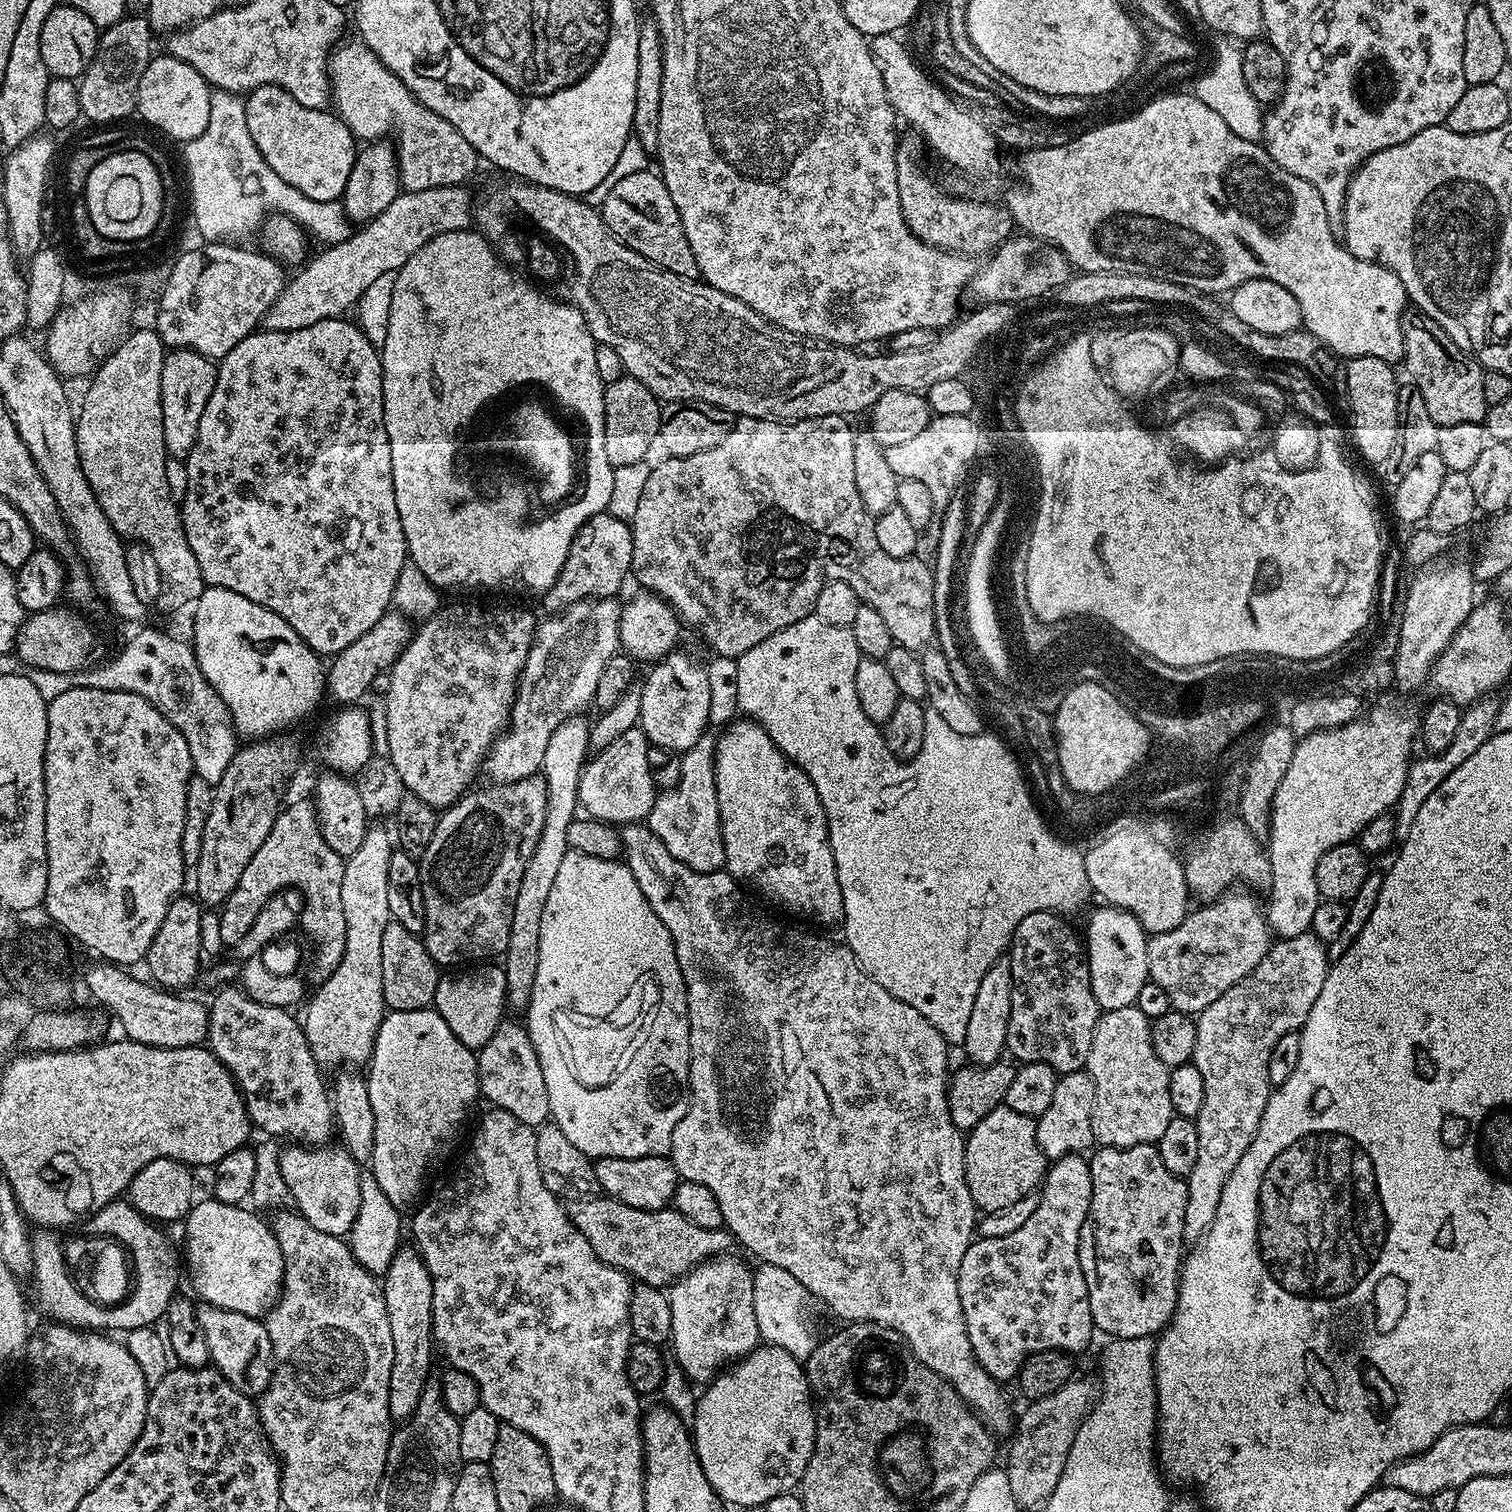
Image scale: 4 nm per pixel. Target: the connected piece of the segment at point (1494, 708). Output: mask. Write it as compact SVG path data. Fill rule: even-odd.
M1495 695L1480 697L1461 711L1454 740L1450 742L1450 746L1446 746L1444 752L1424 754L1421 760L1416 758L1409 763L1406 784L1402 786L1400 801L1394 809L1396 820L1410 820L1413 823L1414 818L1418 818L1418 810L1422 810L1422 802L1426 802L1426 798L1430 798L1430 794L1434 794L1434 790L1442 786L1445 778L1454 774L1454 770L1458 770L1458 766L1462 766L1462 762L1466 762L1466 758L1470 758L1470 754L1474 754L1474 750L1478 750L1478 746L1482 746L1482 742L1486 742L1494 734L1494 718L1498 718L1499 709L1500 700Z

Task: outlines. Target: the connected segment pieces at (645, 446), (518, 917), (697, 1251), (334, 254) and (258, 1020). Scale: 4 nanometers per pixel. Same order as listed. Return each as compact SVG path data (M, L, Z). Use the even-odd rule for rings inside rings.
M625 375L618 382L610 382L604 390L604 433L606 434L606 458L613 468L631 466L634 462L648 460L652 444L657 443L662 419L662 404L656 395L638 382L638 378Z
M584 718L564 720L558 730L554 730L546 754L542 758L540 772L548 786L546 802L546 822L542 834L536 843L530 862L522 874L522 883L518 886L518 898L514 898L514 918L510 918L510 942L502 957L502 967L506 974L506 1004L509 1009L523 1013L532 1001L534 977L538 975L538 942L542 942L542 913L546 911L546 902L550 902L550 889L554 886L554 877L562 858L569 852L566 830L570 822L577 819L580 795L578 782L584 765L590 756L588 746L589 721Z
M597 1194L572 1198L572 1201L567 1201L566 1211L576 1229L582 1234L582 1238L590 1242L590 1246L600 1255L602 1262L614 1266L633 1281L649 1284L655 1288L667 1289L691 1268L697 1268L700 1263L712 1256L727 1253L731 1249L728 1247L733 1247L734 1244L731 1232L724 1228L706 1230L694 1226L694 1222L682 1218L682 1214L678 1214L671 1206L658 1210L638 1210L634 1206L626 1206L626 1202L618 1202L613 1196Z
M464 184L434 186L430 190L401 191L399 196L367 224L357 227L341 244L325 247L299 269L296 277L285 283L284 289L266 310L262 324L269 332L306 330L314 322L345 315L347 308L355 309L363 291L390 271L399 272L406 262L426 242L438 234L463 232L474 220L474 199Z
M225 986L215 993L216 996L213 1000L210 1000L208 1004L208 1039L206 1041L207 1047L211 1052L215 1054L223 1062L229 1070L232 1071L232 1075L236 1078L236 1086L240 1090L240 1095L244 1098L244 1105L248 1111L248 1119L252 1121L253 1125L257 1129L260 1128L272 1138L283 1138L282 1136L289 1136L289 1141L297 1144L303 1144L305 1146L324 1146L329 1143L328 1140L333 1139L334 1136L334 1109L330 1099L329 1089L326 1087L326 1080L320 1077L322 1072L321 1065L316 1063L314 1054L310 1050L310 1046L306 1042L306 1034L304 1033L301 1021L296 1020L291 1015L293 1014L287 1008L279 1008L278 1006L266 1006L262 1002L254 1002L250 997L245 994L243 988L239 986Z

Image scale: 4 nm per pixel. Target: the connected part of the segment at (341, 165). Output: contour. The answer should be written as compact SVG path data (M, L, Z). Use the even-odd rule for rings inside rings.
M273 84L258 86L247 93L246 126L254 146L266 158L270 170L294 190L306 194L314 202L340 200L356 161L358 141L340 117L328 110L307 108L290 98L286 90Z

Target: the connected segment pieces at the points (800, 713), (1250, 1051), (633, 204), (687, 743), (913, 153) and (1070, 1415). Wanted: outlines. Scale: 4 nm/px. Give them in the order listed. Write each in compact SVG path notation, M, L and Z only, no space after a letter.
M814 614L794 622L794 626L786 626L786 630L784 630L784 752L808 775L810 782L814 782L815 790L818 792L819 800L822 802L824 813L828 819L828 837L831 840L831 849L834 851L834 862L838 871L838 886L842 887L842 906L844 907L844 919L842 921L842 929L844 928L844 936L842 935L843 943L847 944L848 949L854 954L860 969L870 978L874 978L874 982L878 982L878 986L882 986L882 990L894 994L894 998L906 1002L906 1006L914 1006L914 1010L918 1010L918 1014L922 1014L922 1018L926 1018L926 1022L930 1022L934 1026L934 1030L938 1030L938 1034L942 1034L949 1045L960 1046L963 1045L966 1038L966 1025L970 1023L970 1010L974 1010L974 998L978 994L978 986L982 983L982 977L985 976L986 970L990 970L990 966L994 966L996 960L1001 959L1007 953L1018 922L1022 922L1022 918L1026 918L1026 914L1034 914L1035 912L1055 910L1061 914L1069 914L1068 912L1082 907L1087 902L1088 896L1090 897L1090 889L1088 879L1086 878L1084 852L1081 849L1076 849L1072 844L1067 844L1064 840L1059 840L1048 829L1047 822L1040 817L1040 812L1036 809L1035 802L1032 801L1032 792L1028 789L1029 781L1026 779L1026 772L1020 769L1020 764L1016 761L1015 754L1007 748L1006 745L1008 744L999 735L996 735L996 737L988 736L989 734L978 736L957 734L955 730L950 730L950 726L946 726L946 722L942 722L942 718L937 712L928 710L924 713L926 718L926 734L922 738L922 750L918 750L918 754L912 760L900 761L897 759L896 755L886 746L883 731L870 718L866 718L866 714L862 714L862 706L858 702L858 693L854 690L854 674L858 670L860 659L862 657L858 650L858 642L854 642L854 634L851 628L830 626L830 622L822 622L822 618L818 618Z
M1311 931L1294 938L1277 939L1269 948L1266 958L1254 966L1249 976L1230 986L1222 998L1210 1002L1210 1006L1206 1006L1206 1010L1195 1017L1198 1039L1194 1042L1191 1063L1198 1066L1202 1082L1206 1082L1206 1102L1202 1102L1202 1110L1194 1118L1198 1126L1198 1159L1194 1170L1190 1170L1186 1177L1188 1201L1184 1219L1185 1241L1199 1241L1214 1222L1214 1214L1218 1214L1218 1202L1222 1198L1222 1186L1226 1186L1226 1178L1230 1178L1234 1166L1238 1166L1238 1158L1246 1154L1246 1146L1250 1146L1258 1130L1258 1122L1262 1122L1268 1097L1274 1091L1268 1073L1272 1051L1278 1046L1282 1034L1299 1032L1303 1028L1314 1002L1318 1002L1318 994L1322 994L1322 982L1326 982L1329 967L1325 941L1313 936Z
M656 170L619 176L607 185L604 205L598 208L612 234L663 272L683 276L685 280L697 279L700 275L698 262L694 262L694 250L690 250L690 242L686 242L686 230L682 230L678 206L674 206L674 198L670 198L663 176Z
M680 650L673 651L664 659L651 665L648 677L642 680L642 714L639 728L646 734L649 745L665 748L677 754L683 754L698 742L708 731L708 719L712 716L712 684L708 681L708 672L692 656L683 656Z
M911 135L897 143L896 169L904 221L916 237L922 242L933 244L935 248L947 248L950 252L961 254L987 253L1009 239L1014 232L1014 221L1007 207L1000 205L999 208L984 200L959 200L956 196L939 196L936 193L935 182L920 169L926 145L919 135Z
M1073 1378L1062 1386L1062 1390L1054 1390L1054 1394L1046 1394L1046 1398L1038 1398L1025 1403L1024 1413L1019 1413L1011 1433L1012 1445L1008 1448L1008 1485L1014 1494L1016 1503L1021 1509L1043 1509L1044 1503L1054 1494L1054 1486L1058 1486L1058 1478L1062 1478L1062 1470L1066 1466L1066 1458L1070 1454L1070 1446L1074 1446L1074 1438L1088 1417L1092 1405L1096 1403L1098 1388L1088 1380Z

